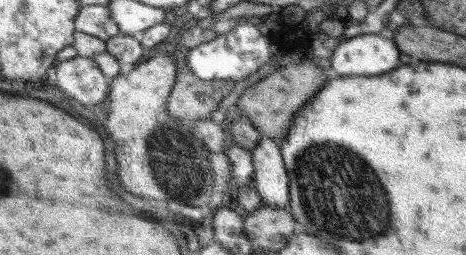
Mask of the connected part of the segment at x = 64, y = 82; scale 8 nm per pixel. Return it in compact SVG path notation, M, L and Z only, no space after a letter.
M76 55L60 62L56 69L56 86L65 96L86 107L97 105L108 94L110 79L104 76L94 59Z

